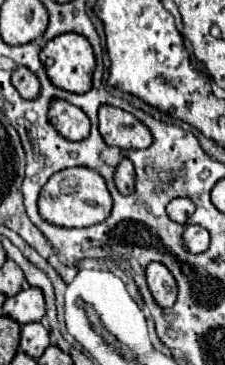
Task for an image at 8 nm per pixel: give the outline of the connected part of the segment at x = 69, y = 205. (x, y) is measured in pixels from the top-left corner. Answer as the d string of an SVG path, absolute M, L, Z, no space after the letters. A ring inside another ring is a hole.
M65 168L65 172L57 172L53 174L47 184L41 188L39 192L39 200L37 200L37 206L39 206L39 214L45 222L53 224L53 226L61 226L61 228L87 228L87 226L93 226L93 224L99 224L103 222L109 212L111 212L111 194L107 190L107 184L105 180L93 172L91 168Z

